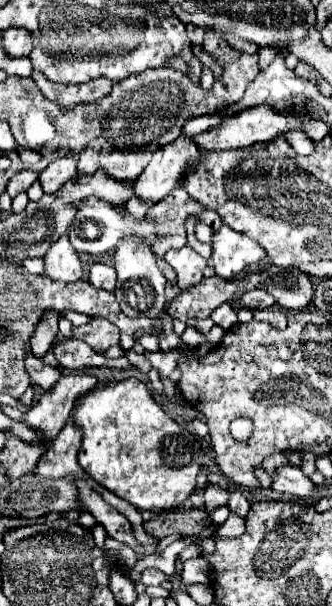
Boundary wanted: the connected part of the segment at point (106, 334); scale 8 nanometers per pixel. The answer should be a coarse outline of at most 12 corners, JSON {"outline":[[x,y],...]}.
{"outline":[[93,316],[73,328],[73,338],[103,354],[119,344],[119,328],[107,318]]}

